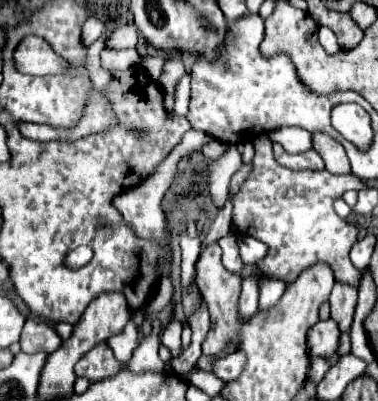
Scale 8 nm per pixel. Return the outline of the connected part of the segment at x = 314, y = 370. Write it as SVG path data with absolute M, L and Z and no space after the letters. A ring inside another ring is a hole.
M310 357L310 375L308 381L310 383L320 383L320 379L324 377L324 373L328 371L328 363L326 359L318 359L318 357Z

